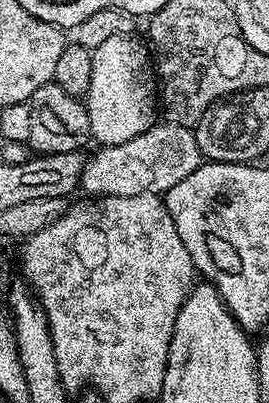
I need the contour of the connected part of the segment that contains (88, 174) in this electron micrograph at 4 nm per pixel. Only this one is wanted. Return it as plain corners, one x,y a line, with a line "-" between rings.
158,121
147,132
135,136
135,140
127,140
127,144
118,146
101,146
94,158
86,161
81,173
80,189
86,190
86,195
99,198
114,198
115,196
139,196
140,194
164,195
173,185
187,180
191,172
195,172
203,163
196,133
190,127
176,126
174,122

